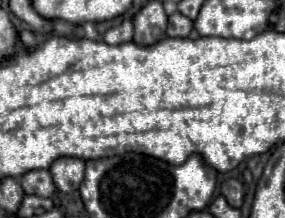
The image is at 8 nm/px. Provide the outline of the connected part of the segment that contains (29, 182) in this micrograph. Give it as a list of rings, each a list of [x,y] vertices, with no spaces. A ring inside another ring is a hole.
[[[32,170],[32,172],[26,172],[20,178],[20,184],[24,188],[24,194],[36,194],[36,196],[52,198],[52,194],[56,192],[54,180],[52,180],[52,176],[50,176],[48,170]]]

